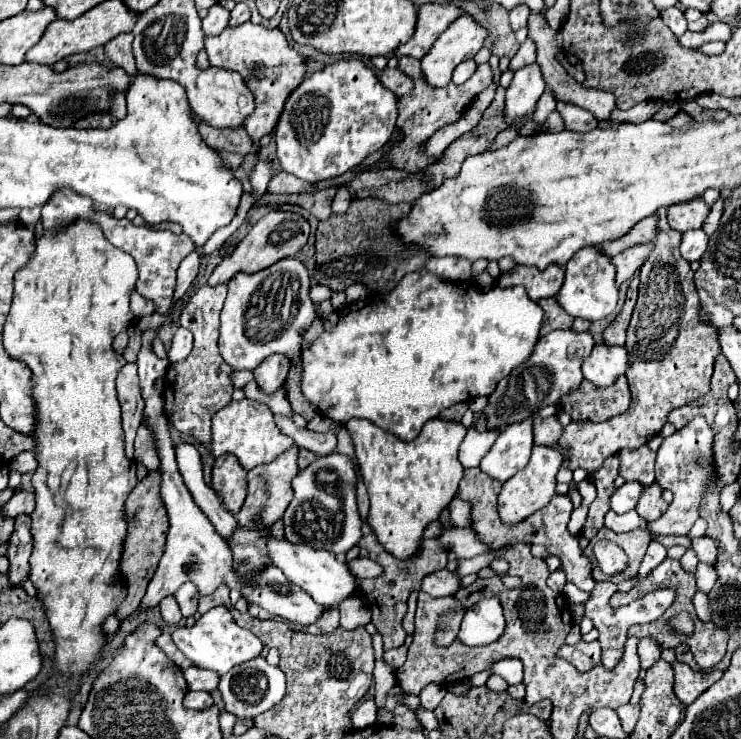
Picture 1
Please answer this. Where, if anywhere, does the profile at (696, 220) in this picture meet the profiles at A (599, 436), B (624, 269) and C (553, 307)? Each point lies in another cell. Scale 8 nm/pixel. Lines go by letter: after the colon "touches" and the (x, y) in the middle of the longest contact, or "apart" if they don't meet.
A: touches (669, 224)
B: apart
C: apart

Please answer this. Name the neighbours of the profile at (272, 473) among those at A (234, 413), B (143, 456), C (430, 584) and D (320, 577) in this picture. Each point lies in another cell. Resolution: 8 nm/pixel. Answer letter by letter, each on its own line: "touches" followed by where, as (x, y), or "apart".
A: touches (272, 459)
B: apart
C: apart
D: touches (261, 519)

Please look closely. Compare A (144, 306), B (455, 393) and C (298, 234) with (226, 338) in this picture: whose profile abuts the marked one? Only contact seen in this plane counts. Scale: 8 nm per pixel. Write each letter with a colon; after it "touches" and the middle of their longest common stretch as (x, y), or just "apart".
A: apart
B: touches (304, 333)
C: touches (262, 269)

